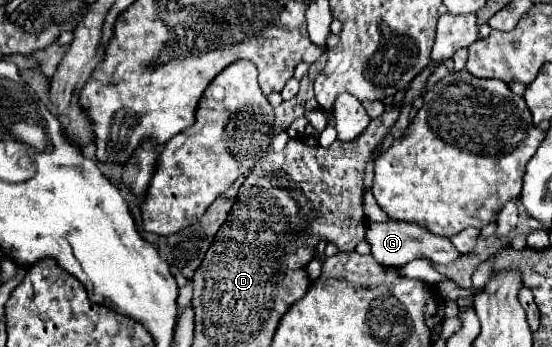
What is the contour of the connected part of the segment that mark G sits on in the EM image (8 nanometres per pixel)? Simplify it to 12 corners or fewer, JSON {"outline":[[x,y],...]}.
{"outline":[[406,221],[368,223],[366,241],[382,265],[428,257],[450,263],[462,253]]}

